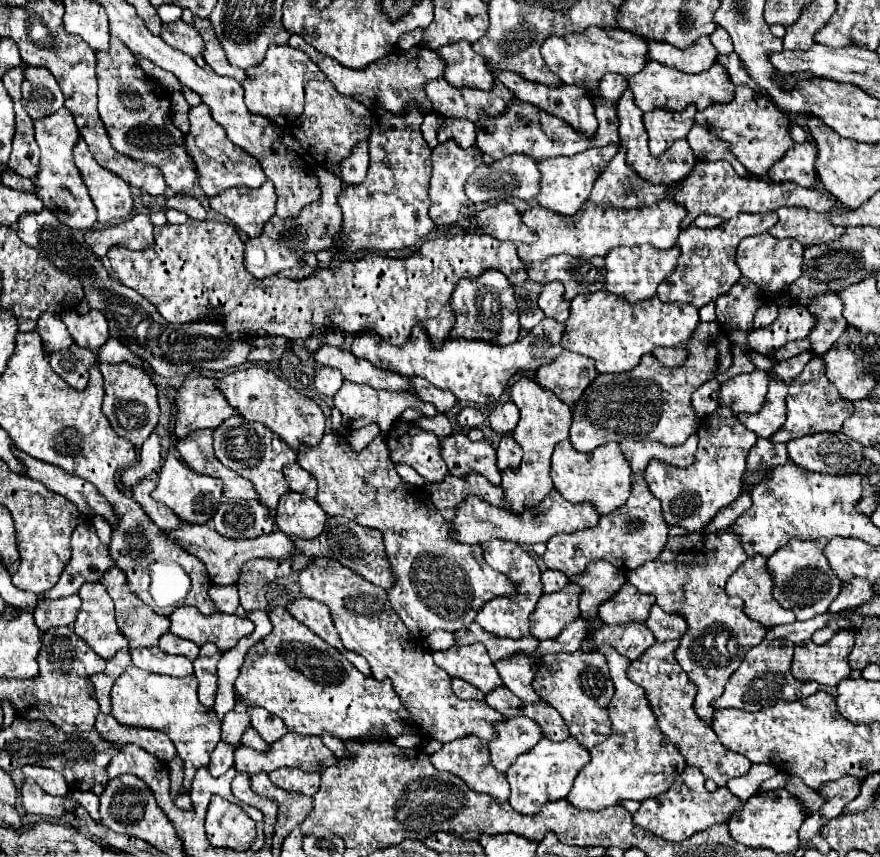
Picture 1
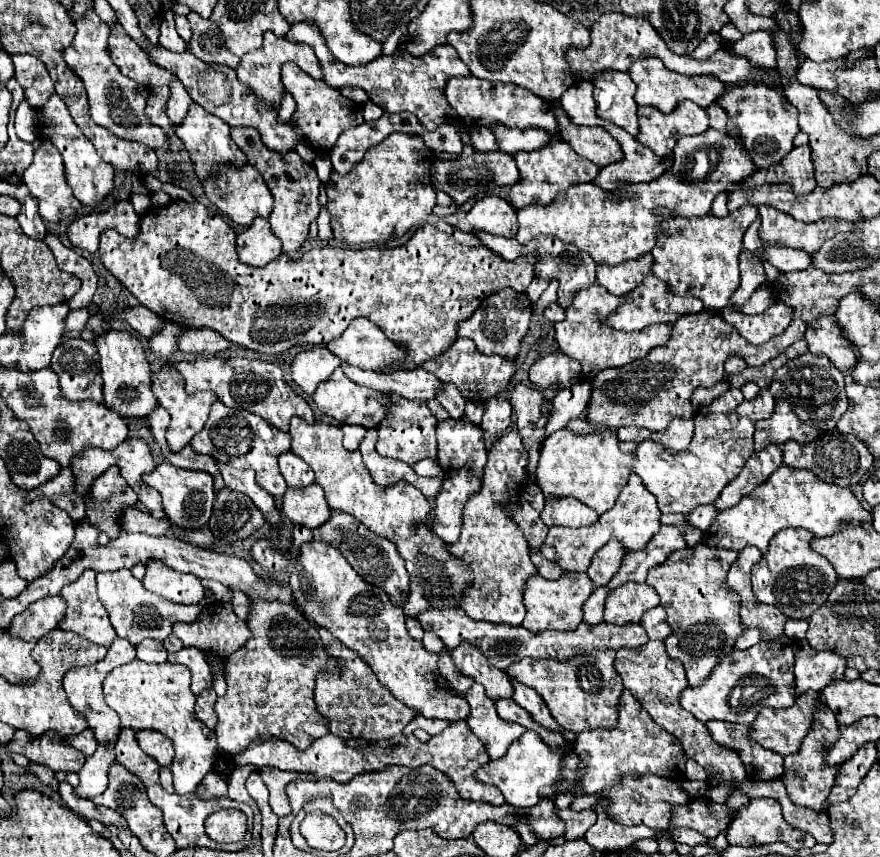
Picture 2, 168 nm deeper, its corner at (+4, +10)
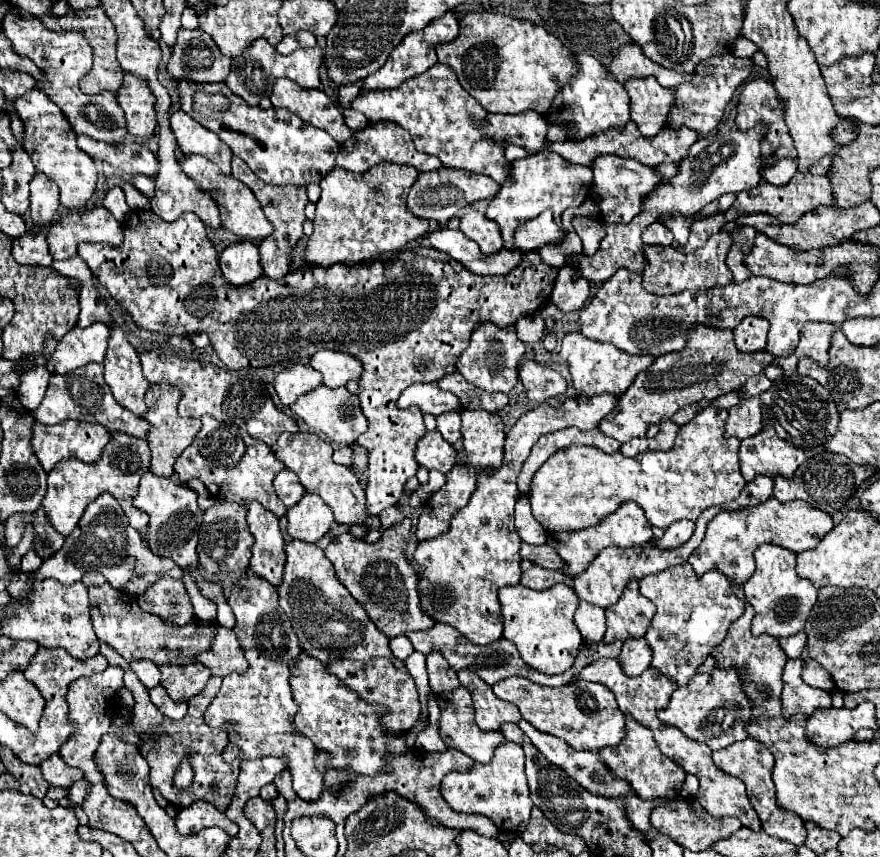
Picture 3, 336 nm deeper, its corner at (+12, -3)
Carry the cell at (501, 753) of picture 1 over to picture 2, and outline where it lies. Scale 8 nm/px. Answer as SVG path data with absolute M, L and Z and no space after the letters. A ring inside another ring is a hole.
M474 683L464 693L464 699L470 705L466 723L472 729L472 733L476 733L484 741L490 759L504 755L508 745L526 731L522 725L516 725L498 717L494 709L494 701L488 701L484 687L480 683Z

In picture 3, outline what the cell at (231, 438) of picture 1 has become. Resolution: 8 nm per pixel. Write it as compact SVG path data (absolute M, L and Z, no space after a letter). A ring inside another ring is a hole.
M202 416L200 432L196 434L194 442L180 454L174 466L180 482L200 478L214 498L228 502L256 500L276 516L286 514L286 506L280 502L272 488L272 480L282 468L284 464L272 454L270 446L258 442L258 438L252 438L246 430L218 422L212 416Z

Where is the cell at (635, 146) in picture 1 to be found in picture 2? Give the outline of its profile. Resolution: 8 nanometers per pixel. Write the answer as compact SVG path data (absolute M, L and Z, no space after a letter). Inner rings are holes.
M602 71L590 79L594 85L596 113L602 119L626 129L630 135L639 131L637 103L634 101L636 83L628 73Z

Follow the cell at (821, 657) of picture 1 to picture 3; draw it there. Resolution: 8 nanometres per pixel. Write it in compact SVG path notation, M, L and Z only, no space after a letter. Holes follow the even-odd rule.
M802 657L788 659L782 675L782 716L790 718L794 714L810 716L814 708L830 708L830 692L812 688L802 680L805 661Z

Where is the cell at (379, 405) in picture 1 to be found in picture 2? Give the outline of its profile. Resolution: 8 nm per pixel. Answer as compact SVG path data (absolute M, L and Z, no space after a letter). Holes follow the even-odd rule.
M338 367L326 381L322 381L316 391L312 393L312 401L316 403L316 407L328 415L328 417L334 417L336 421L344 423L344 425L362 425L366 429L372 429L376 427L382 419L384 419L384 413L388 411L390 407L390 401L384 393L376 391L376 389L368 389L368 387L360 387L356 383L352 383L344 371Z

